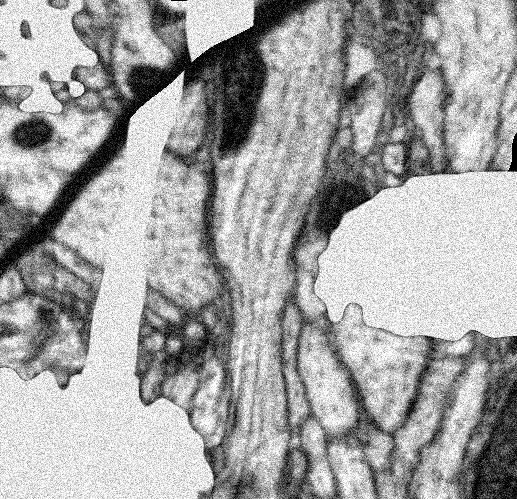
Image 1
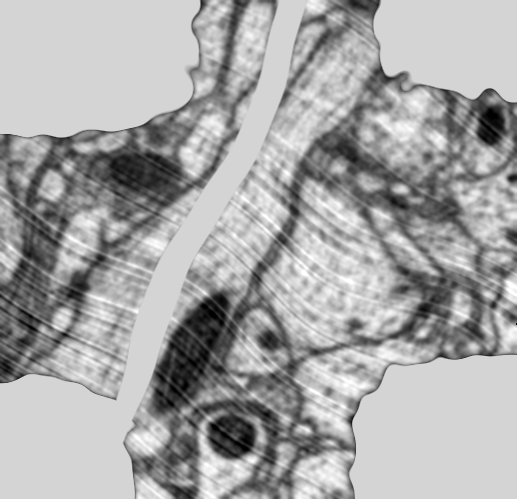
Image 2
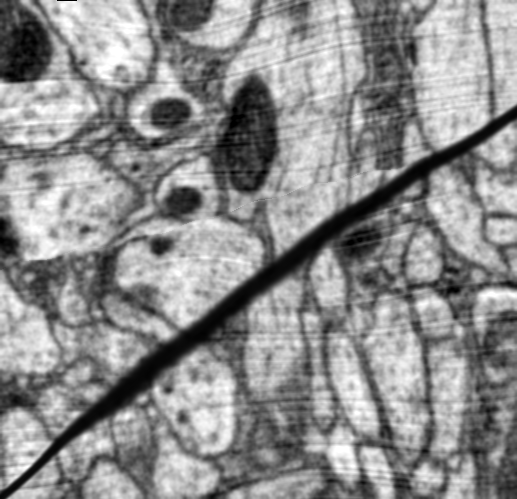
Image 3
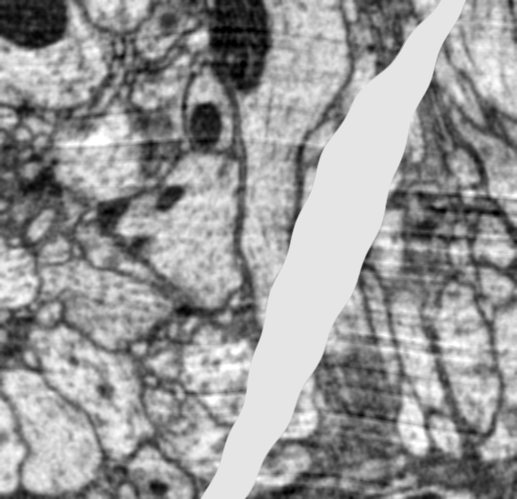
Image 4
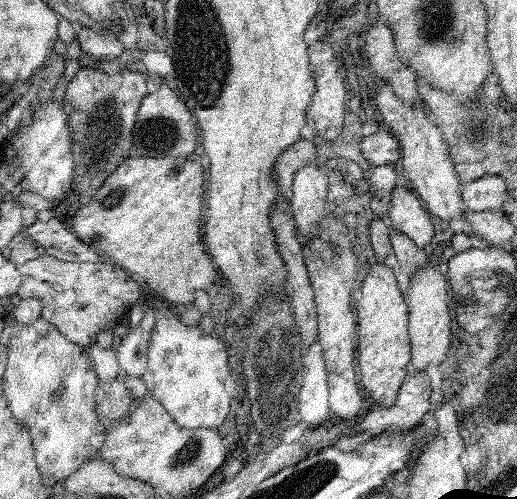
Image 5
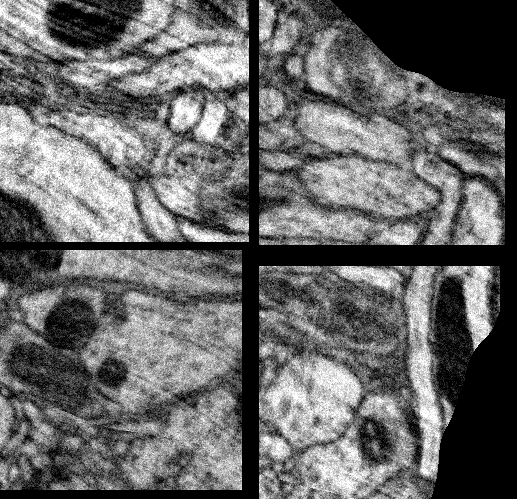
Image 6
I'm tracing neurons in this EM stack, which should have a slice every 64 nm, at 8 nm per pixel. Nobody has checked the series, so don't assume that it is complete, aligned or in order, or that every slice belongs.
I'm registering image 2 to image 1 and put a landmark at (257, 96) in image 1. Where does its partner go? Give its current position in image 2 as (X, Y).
(193, 314)

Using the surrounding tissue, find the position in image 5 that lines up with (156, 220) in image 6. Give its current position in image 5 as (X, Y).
(278, 168)

